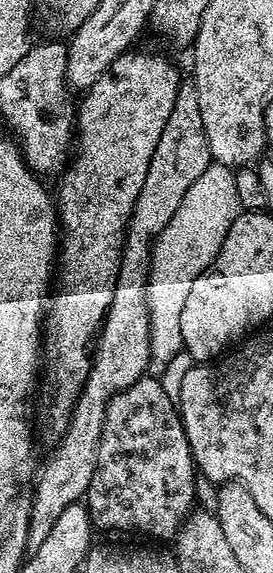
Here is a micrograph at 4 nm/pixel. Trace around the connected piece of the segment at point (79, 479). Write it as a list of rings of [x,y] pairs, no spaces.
[[[185,80],[182,81],[181,87],[179,88],[179,92],[175,96],[175,108],[171,108],[171,116],[167,119],[167,124],[163,128],[163,136],[159,136],[159,144],[155,144],[155,156],[151,156],[151,168],[147,168],[147,180],[143,180],[143,189],[139,192],[139,200],[135,200],[135,208],[133,209],[133,215],[129,217],[129,226],[125,229],[125,247],[123,248],[123,252],[121,253],[121,267],[119,268],[119,272],[117,273],[117,287],[115,288],[115,292],[111,296],[111,304],[109,305],[109,310],[105,313],[105,320],[101,323],[101,328],[99,331],[99,337],[95,343],[95,349],[92,351],[91,354],[91,365],[89,368],[89,375],[87,376],[87,380],[85,381],[85,386],[81,390],[81,395],[77,398],[77,403],[73,406],[73,414],[69,418],[69,426],[65,429],[65,433],[60,435],[59,442],[61,444],[58,446],[57,451],[54,452],[53,455],[49,458],[49,463],[42,465],[40,467],[39,473],[36,475],[35,478],[35,487],[33,489],[33,508],[31,510],[31,516],[29,517],[29,531],[27,532],[27,544],[25,545],[26,551],[32,552],[39,548],[39,544],[43,544],[43,540],[47,540],[47,536],[51,533],[51,528],[55,524],[55,520],[59,520],[60,513],[63,512],[63,508],[67,508],[71,504],[75,502],[81,502],[84,499],[85,493],[89,490],[89,485],[91,484],[91,476],[95,472],[95,464],[97,463],[97,449],[99,448],[99,440],[101,439],[101,433],[103,432],[103,420],[105,419],[105,413],[107,412],[107,404],[111,401],[116,394],[122,394],[124,390],[127,388],[131,388],[131,384],[135,384],[140,380],[140,378],[146,377],[147,371],[145,369],[150,369],[151,366],[151,359],[149,356],[149,305],[147,304],[147,283],[149,283],[149,266],[153,262],[153,243],[156,242],[157,237],[161,235],[163,232],[163,228],[167,228],[167,224],[171,224],[171,216],[175,216],[175,212],[179,212],[179,204],[183,204],[183,196],[187,196],[187,188],[191,188],[191,184],[195,184],[195,180],[199,180],[199,176],[203,176],[203,172],[209,167],[211,159],[209,157],[209,149],[207,148],[207,136],[203,132],[203,116],[199,116],[199,96],[197,95],[197,87],[193,85],[192,81]]]

